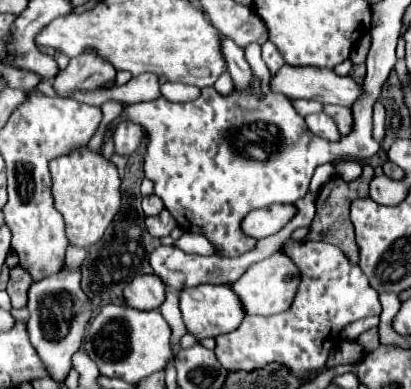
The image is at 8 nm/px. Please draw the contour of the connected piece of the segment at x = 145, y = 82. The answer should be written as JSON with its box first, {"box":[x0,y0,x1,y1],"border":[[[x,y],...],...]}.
{"box":[74,75,160,105],"border":[[[142,75],[130,79],[126,85],[116,85],[114,89],[104,89],[102,93],[86,93],[86,97],[74,97],[78,101],[86,101],[90,105],[102,105],[108,99],[116,99],[120,103],[140,103],[150,101],[160,95],[160,83],[152,75]]]}

